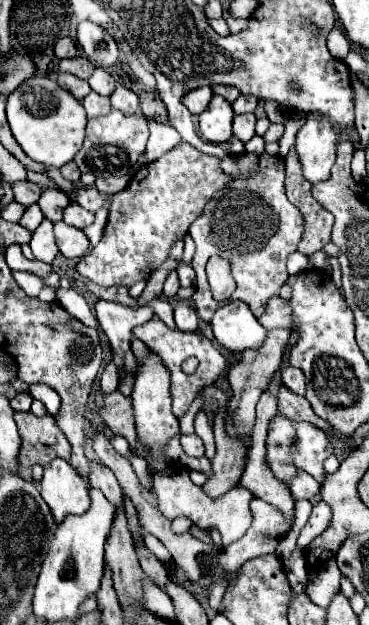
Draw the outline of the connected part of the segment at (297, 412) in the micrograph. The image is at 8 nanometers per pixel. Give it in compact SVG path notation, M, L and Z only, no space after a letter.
M280 384L276 398L278 398L278 410L284 412L284 416L288 416L292 420L308 420L314 426L318 426L318 428L322 428L326 432L332 432L330 424L326 424L320 416L314 414L314 410L310 408L310 404L308 404L308 400L304 396L296 396L296 392L288 392L288 388L284 388Z

